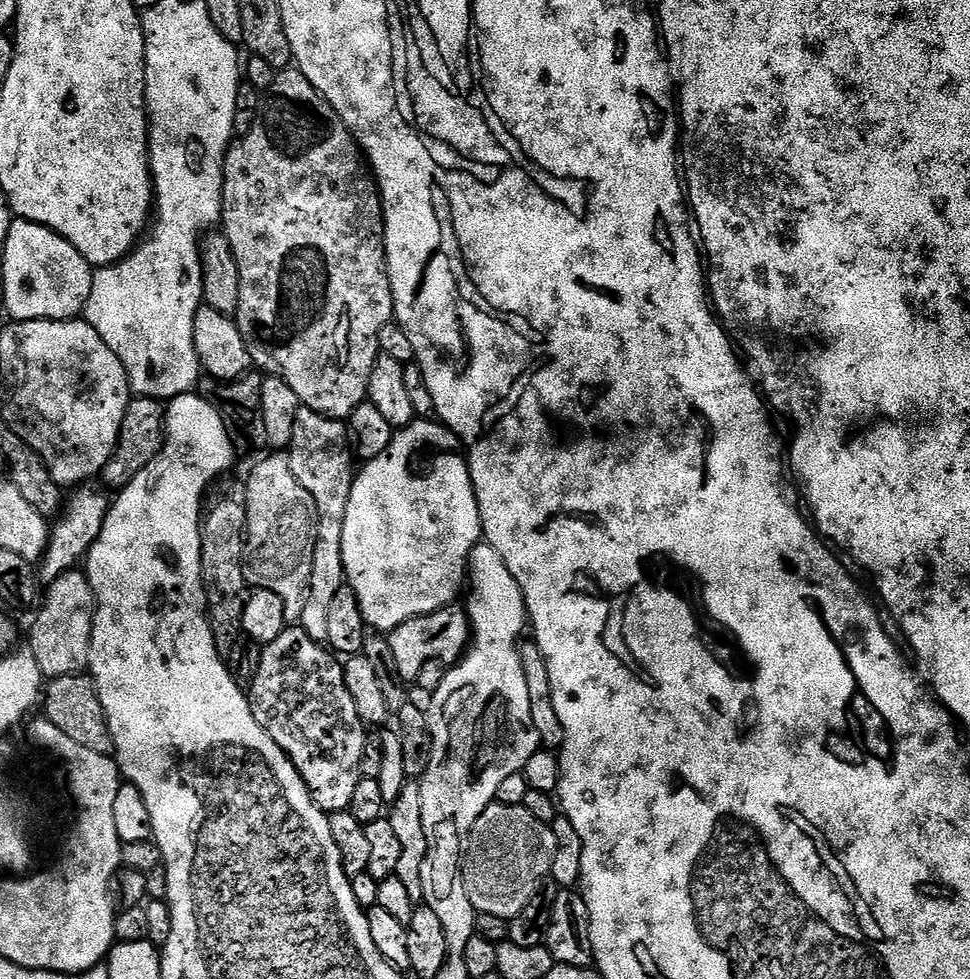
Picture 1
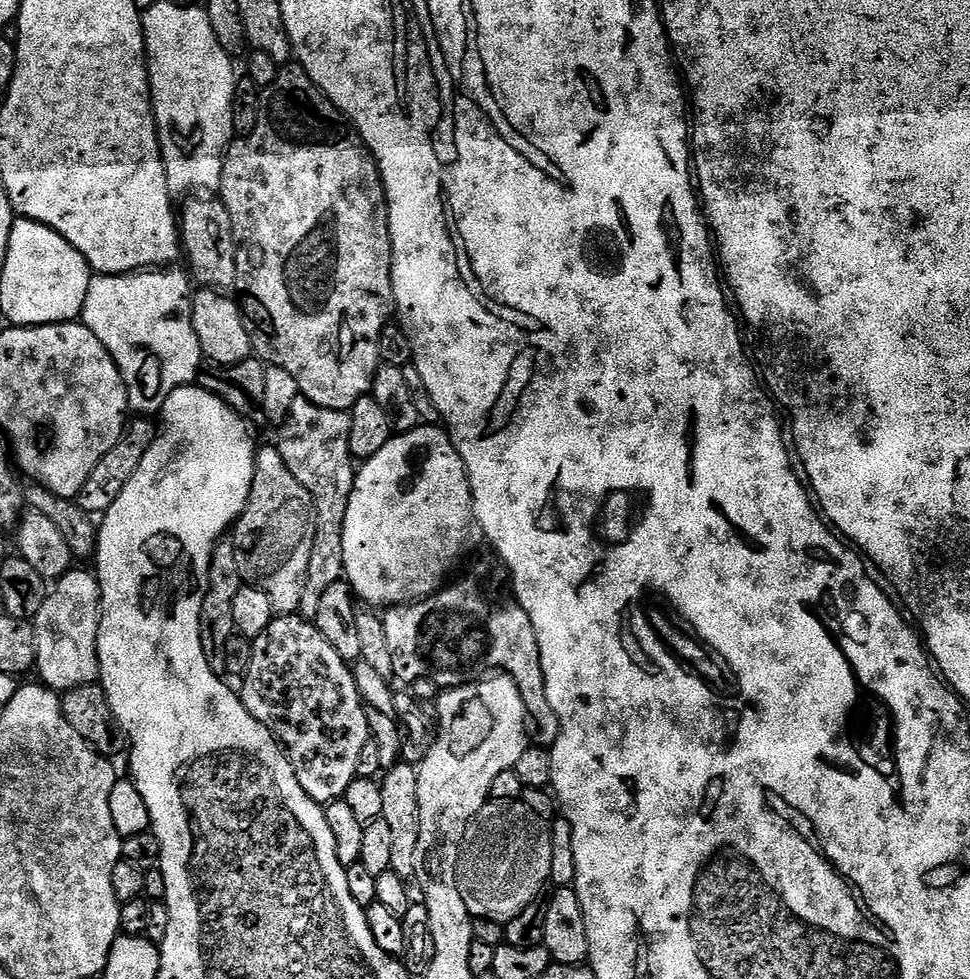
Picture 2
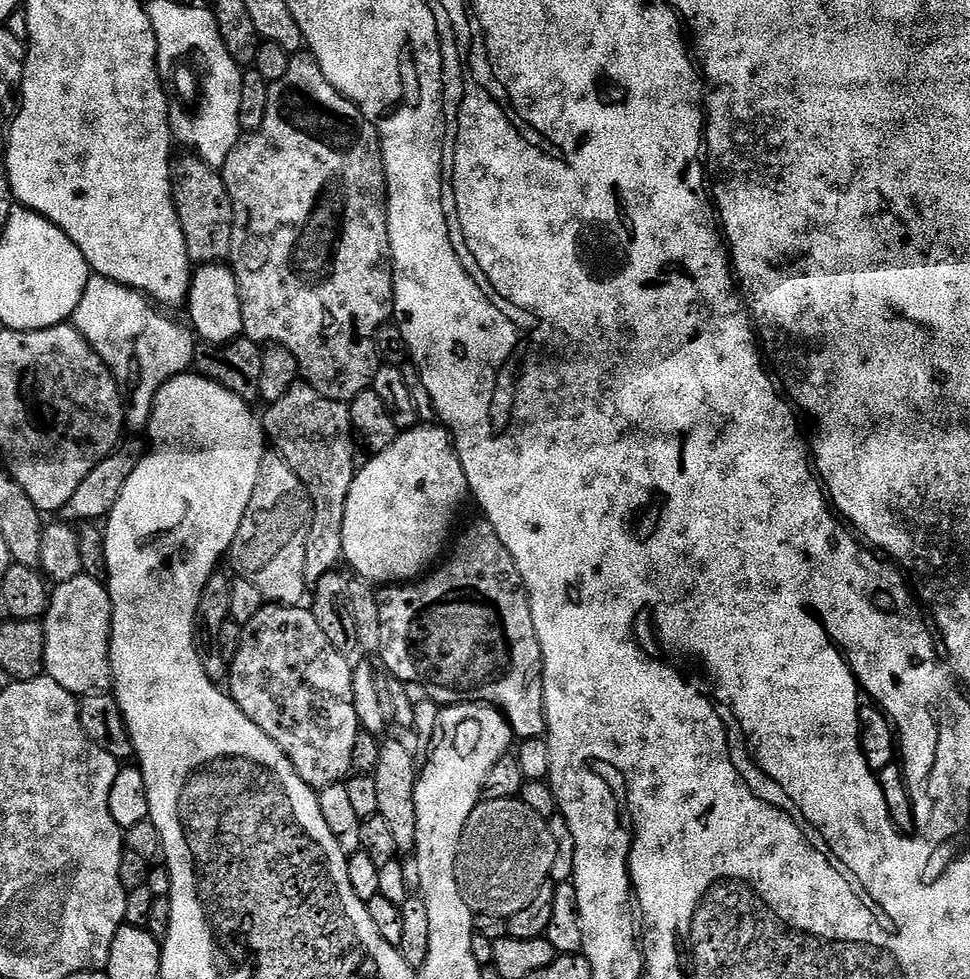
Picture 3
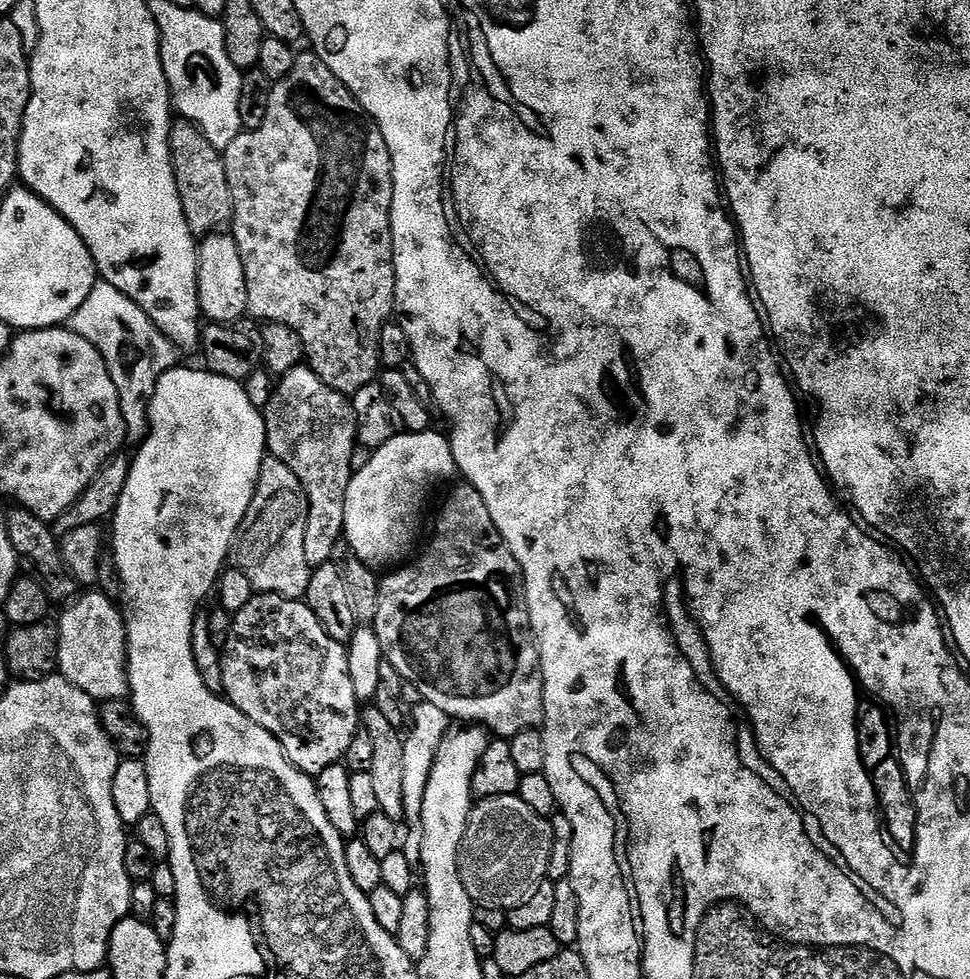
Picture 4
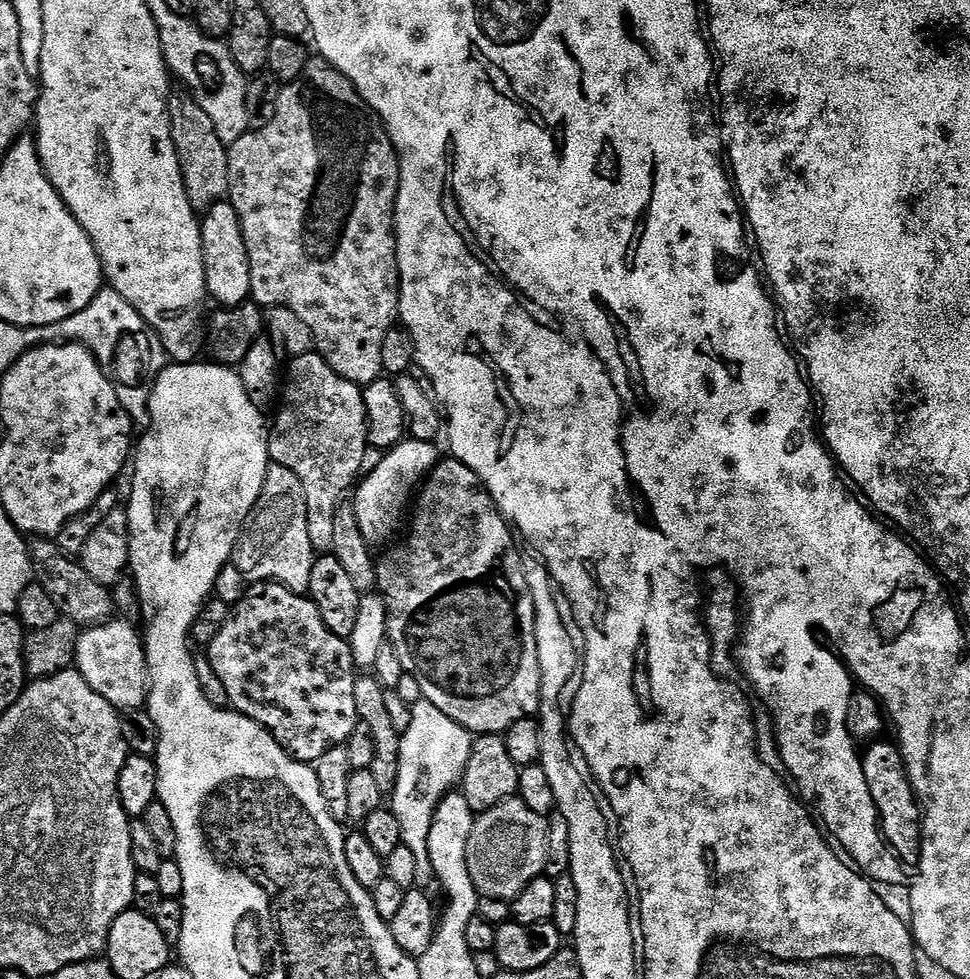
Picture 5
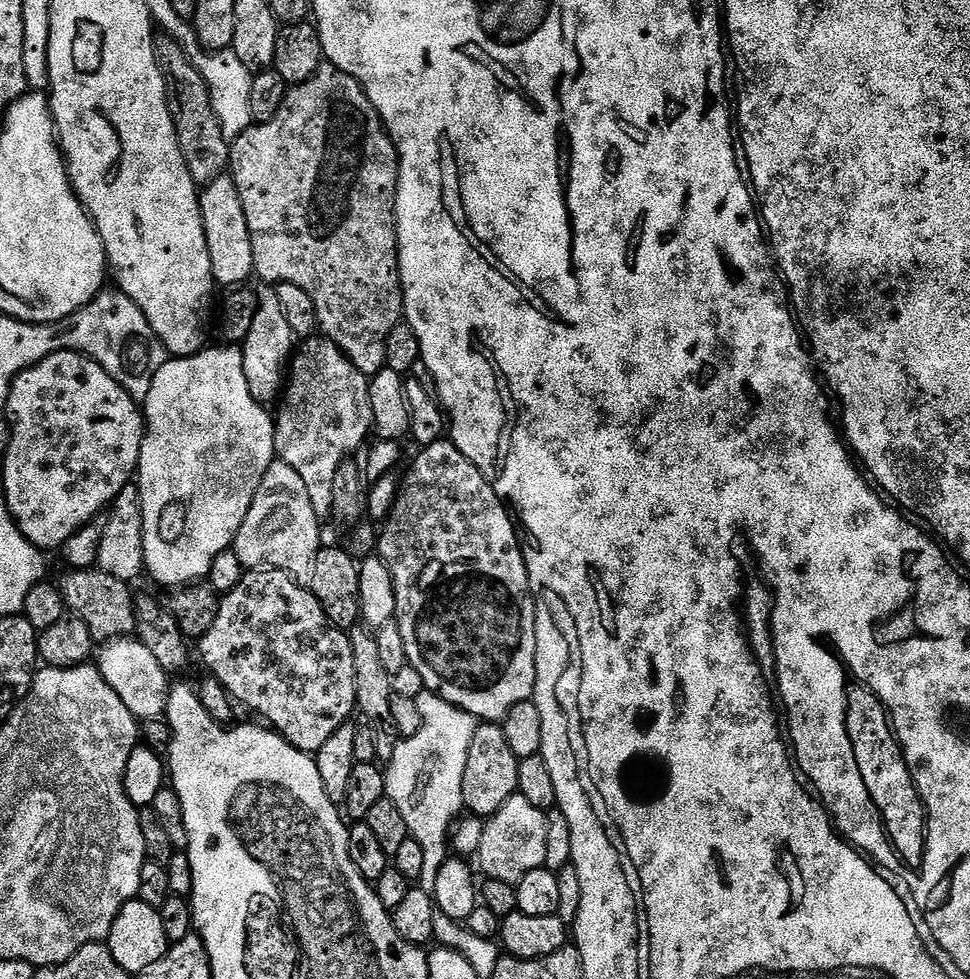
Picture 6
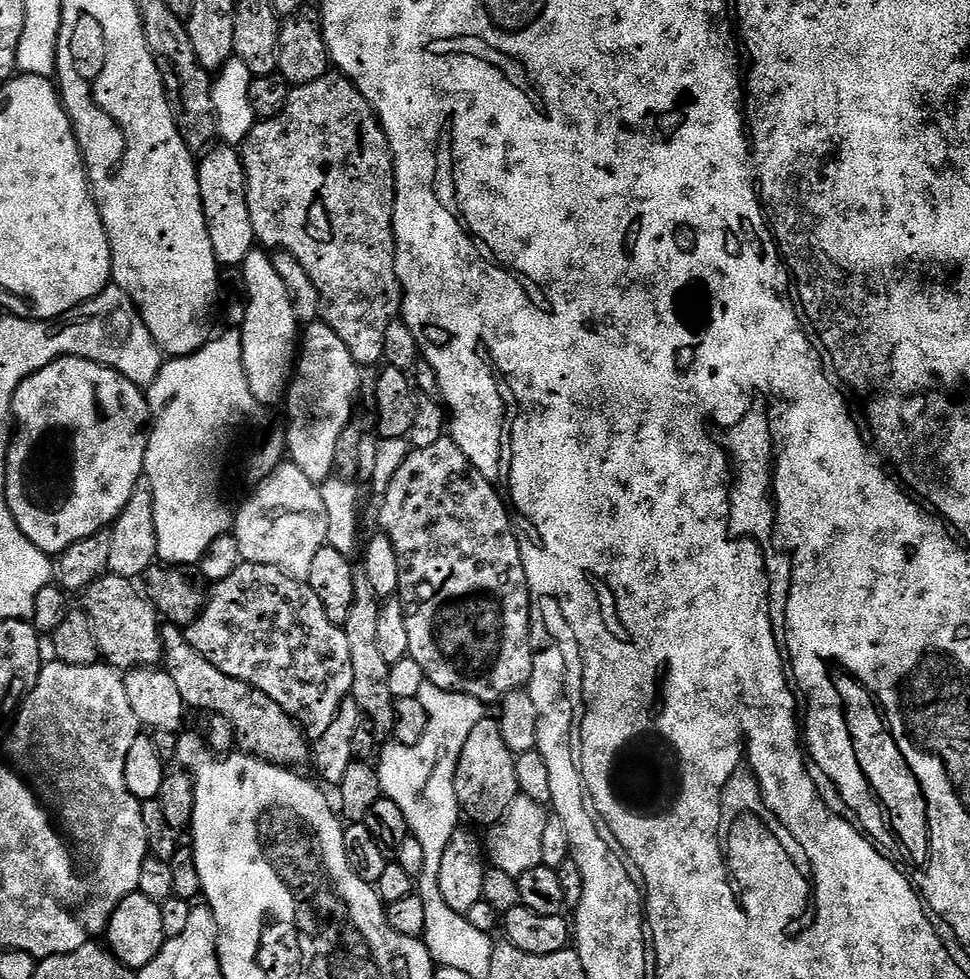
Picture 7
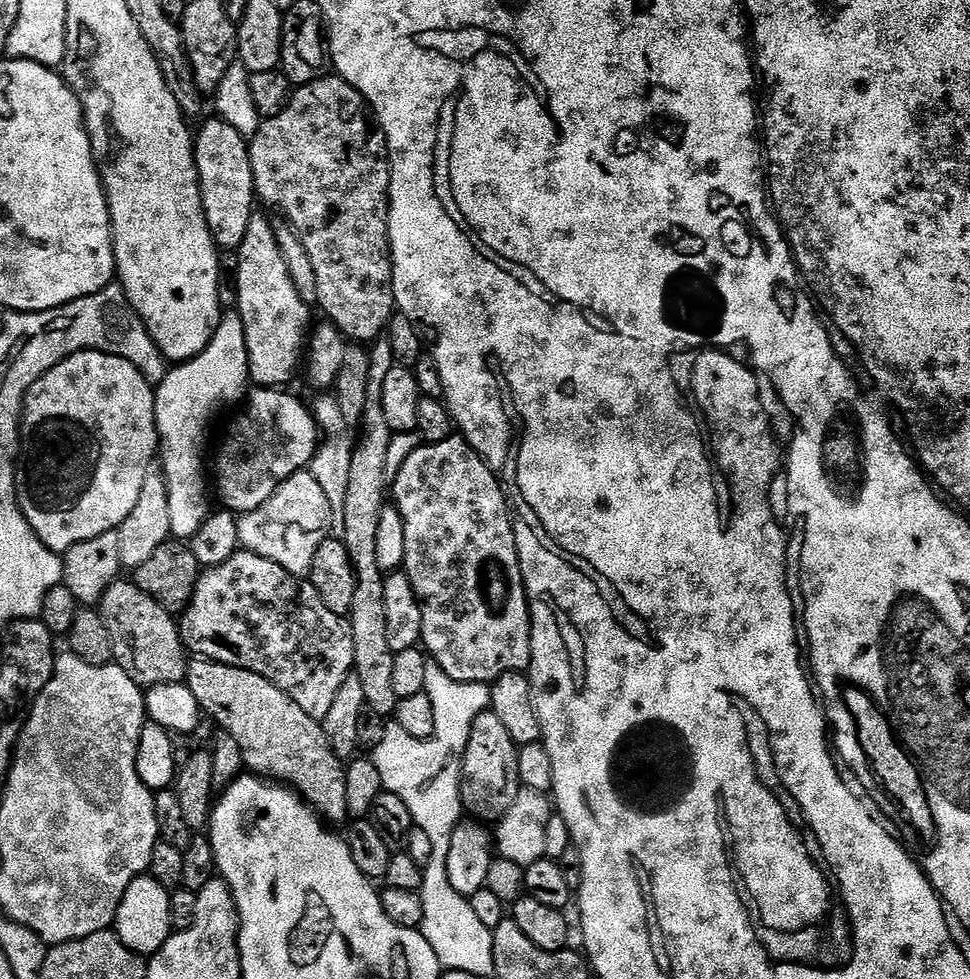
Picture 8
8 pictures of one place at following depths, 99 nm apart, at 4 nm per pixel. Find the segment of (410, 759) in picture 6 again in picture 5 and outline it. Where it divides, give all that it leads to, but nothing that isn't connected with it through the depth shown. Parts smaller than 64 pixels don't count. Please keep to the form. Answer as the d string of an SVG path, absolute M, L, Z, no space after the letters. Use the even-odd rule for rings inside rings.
M431 706L417 707L410 718L410 726L400 737L400 765L396 784L390 793L390 807L398 818L398 826L402 826L403 844L410 846L410 850L414 850L414 858L418 858L417 885L433 883L430 826L444 797L464 779L473 739L473 733L467 728Z

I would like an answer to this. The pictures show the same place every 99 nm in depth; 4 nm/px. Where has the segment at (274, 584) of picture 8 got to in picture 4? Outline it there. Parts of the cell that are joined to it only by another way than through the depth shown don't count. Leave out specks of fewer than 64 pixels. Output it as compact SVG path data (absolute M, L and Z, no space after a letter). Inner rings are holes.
M269 592L253 595L252 600L246 602L246 606L242 606L242 610L234 613L232 629L229 632L228 641L222 649L220 661L222 662L222 682L224 683L223 695L246 718L250 718L258 726L262 726L262 730L266 730L276 737L276 741L284 747L284 752L288 755L288 761L296 769L315 778L322 774L322 770L326 770L326 766L334 766L345 759L350 742L354 741L356 731L362 724L362 704L354 694L354 682L350 678L347 647L334 642L330 638L330 634L326 634L322 622L318 622L314 610L310 610L307 602L282 598L278 594L270 594Z

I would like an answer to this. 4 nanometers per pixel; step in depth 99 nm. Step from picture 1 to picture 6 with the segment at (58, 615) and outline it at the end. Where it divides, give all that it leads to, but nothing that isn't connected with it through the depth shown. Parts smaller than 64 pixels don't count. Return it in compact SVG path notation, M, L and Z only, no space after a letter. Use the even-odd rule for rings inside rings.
M121 638L105 643L99 649L98 667L102 678L126 702L126 710L136 716L137 721L158 720L168 710L168 689L170 687L169 673L158 666L158 658L150 654L150 650L136 638Z

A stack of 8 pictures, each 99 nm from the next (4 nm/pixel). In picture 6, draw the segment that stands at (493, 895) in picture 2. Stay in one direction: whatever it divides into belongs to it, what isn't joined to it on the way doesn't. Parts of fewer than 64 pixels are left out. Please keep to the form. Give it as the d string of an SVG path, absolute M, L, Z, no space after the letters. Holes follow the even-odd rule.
M520 795L510 797L493 816L484 820L482 842L478 846L475 859L480 860L480 868L487 879L516 885L530 870L544 867L546 862L546 830L548 813L538 810Z

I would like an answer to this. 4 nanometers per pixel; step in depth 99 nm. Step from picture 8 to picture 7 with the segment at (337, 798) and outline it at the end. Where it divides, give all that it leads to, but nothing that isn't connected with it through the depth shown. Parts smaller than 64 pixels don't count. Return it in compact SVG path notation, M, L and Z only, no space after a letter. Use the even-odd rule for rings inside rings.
M165 623L160 629L160 637L164 647L163 671L168 672L170 678L174 678L174 686L178 686L178 694L182 694L185 705L189 709L205 708L205 713L226 718L226 722L230 722L230 726L234 726L236 742L241 753L257 756L260 760L268 760L271 764L281 766L300 766L296 764L309 763L309 737L304 729L296 723L295 718L286 714L286 710L282 710L282 706L278 706L278 702L274 702L272 698L266 698L266 694L262 694L262 690L242 682L238 678L230 678L230 674L222 674L222 670L218 670L218 666L214 666L214 662L202 658L202 654L198 654L198 650L194 650L194 646L188 644L183 631L174 624Z

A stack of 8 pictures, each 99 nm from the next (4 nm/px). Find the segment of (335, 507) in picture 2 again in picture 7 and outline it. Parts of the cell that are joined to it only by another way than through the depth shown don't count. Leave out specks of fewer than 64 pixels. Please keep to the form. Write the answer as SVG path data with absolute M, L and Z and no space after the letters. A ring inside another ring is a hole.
M312 322L298 340L298 355L286 393L288 432L286 456L314 483L321 485L334 472L334 449L342 430L357 411L361 365L350 354L346 342L323 322Z

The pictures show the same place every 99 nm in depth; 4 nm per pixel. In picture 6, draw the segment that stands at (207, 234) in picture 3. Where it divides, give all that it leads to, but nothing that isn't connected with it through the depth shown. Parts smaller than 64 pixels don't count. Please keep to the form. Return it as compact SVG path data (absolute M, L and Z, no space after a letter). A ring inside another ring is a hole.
M171 38L157 39L156 61L168 87L168 109L174 122L176 141L186 162L186 170L190 170L190 178L197 186L203 186L223 175L229 167L230 142L222 134L222 126L212 109L210 90L202 74L198 74L183 48Z

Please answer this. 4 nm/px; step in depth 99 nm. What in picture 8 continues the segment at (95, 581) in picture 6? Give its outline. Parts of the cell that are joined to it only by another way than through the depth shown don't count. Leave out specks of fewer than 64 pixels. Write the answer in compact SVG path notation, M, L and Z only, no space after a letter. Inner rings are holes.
M121 578L113 583L98 605L102 622L106 622L106 630L112 635L113 645L119 655L120 652L124 656L132 655L131 671L145 685L185 683L190 656L180 641L177 617L156 599L142 592L133 581L126 580Z

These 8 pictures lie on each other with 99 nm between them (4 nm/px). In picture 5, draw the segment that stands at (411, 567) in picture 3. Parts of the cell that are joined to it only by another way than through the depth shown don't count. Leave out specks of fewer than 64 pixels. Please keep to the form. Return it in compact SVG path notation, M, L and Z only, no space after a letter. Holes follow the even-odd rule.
M405 438L399 444L387 449L382 462L378 466L374 466L374 470L359 481L358 487L355 489L357 492L354 503L358 514L358 526L362 530L362 538L366 538L368 545L377 546L376 544L382 543L383 540L391 541L393 539L391 536L395 534L400 519L403 516L405 519L406 509L409 507L414 493L438 463L436 446L430 440Z

